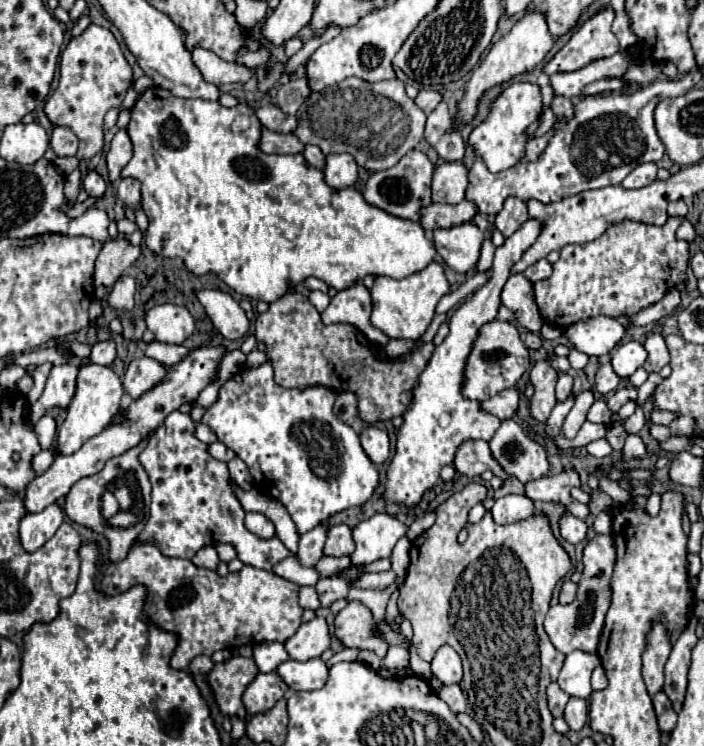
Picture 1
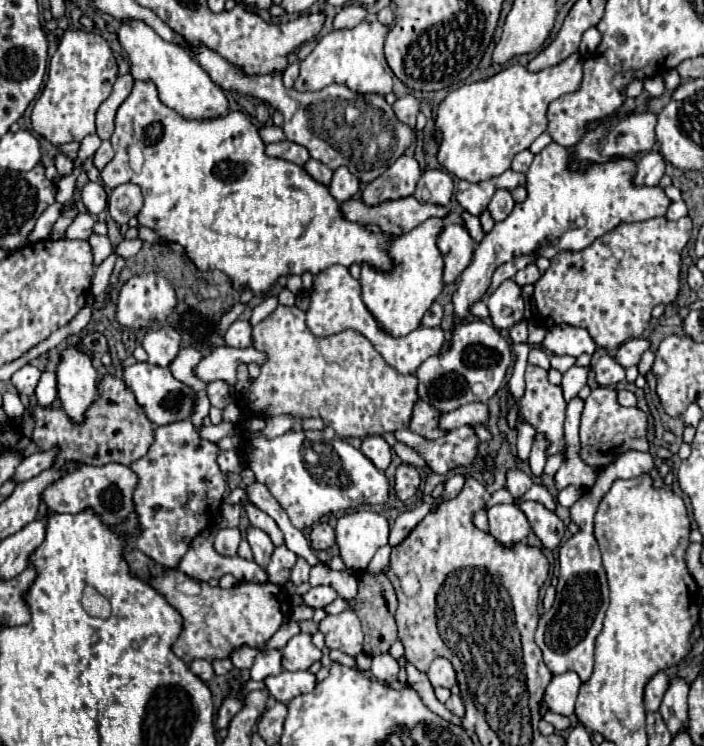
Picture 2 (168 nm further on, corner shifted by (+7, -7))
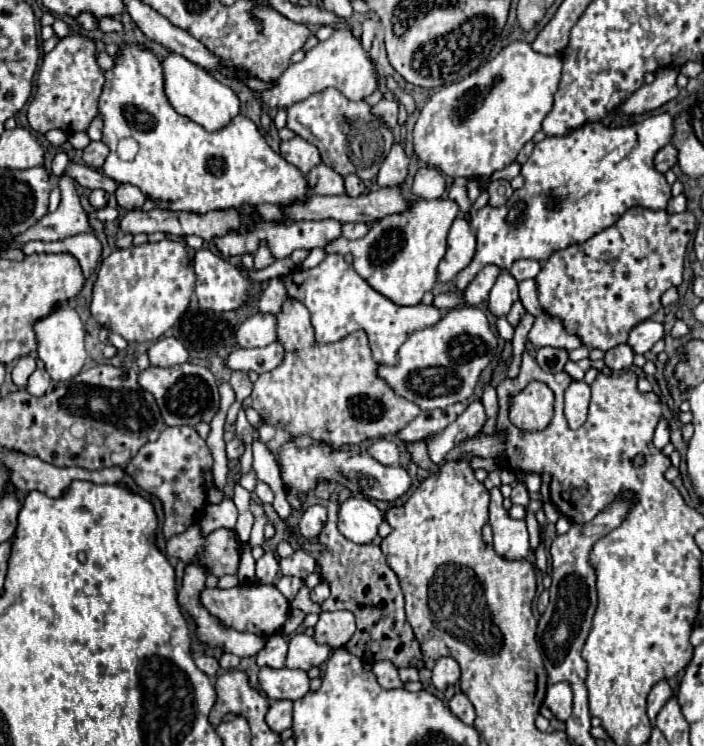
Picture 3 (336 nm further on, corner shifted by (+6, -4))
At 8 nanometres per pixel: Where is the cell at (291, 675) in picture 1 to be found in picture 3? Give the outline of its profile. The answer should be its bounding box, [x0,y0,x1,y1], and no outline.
[259,669,309,701]

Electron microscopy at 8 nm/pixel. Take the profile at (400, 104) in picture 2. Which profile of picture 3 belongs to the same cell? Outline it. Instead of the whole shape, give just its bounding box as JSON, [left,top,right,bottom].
[373,99,399,129]

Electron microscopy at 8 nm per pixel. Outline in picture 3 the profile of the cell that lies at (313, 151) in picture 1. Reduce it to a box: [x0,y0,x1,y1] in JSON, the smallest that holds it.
[309,163,343,195]

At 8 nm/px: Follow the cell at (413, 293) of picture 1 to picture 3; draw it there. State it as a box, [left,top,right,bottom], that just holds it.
[325,199,459,307]

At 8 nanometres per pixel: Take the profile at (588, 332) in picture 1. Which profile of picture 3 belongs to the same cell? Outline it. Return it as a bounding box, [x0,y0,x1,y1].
[529,313,583,351]

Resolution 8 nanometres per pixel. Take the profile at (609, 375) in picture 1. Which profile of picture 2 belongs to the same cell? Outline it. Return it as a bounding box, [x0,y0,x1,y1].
[594,354,626,386]

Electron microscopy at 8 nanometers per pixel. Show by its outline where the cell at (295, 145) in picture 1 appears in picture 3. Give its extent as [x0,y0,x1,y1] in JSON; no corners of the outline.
[279,137,321,175]

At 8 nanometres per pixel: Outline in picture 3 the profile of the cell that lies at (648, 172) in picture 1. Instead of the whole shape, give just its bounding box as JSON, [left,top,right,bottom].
[655,143,677,173]

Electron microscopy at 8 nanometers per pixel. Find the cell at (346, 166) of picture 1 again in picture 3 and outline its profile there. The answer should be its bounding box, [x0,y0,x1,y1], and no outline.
[343,173,365,197]

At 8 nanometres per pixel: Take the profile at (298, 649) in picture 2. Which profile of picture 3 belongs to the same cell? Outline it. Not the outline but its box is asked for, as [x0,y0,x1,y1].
[287,633,331,671]

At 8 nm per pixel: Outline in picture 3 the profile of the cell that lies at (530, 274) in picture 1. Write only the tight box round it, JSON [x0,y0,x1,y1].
[509,259,541,281]

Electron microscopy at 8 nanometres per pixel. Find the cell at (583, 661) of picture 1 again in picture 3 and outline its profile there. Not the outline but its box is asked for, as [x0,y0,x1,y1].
[545,681,573,721]

